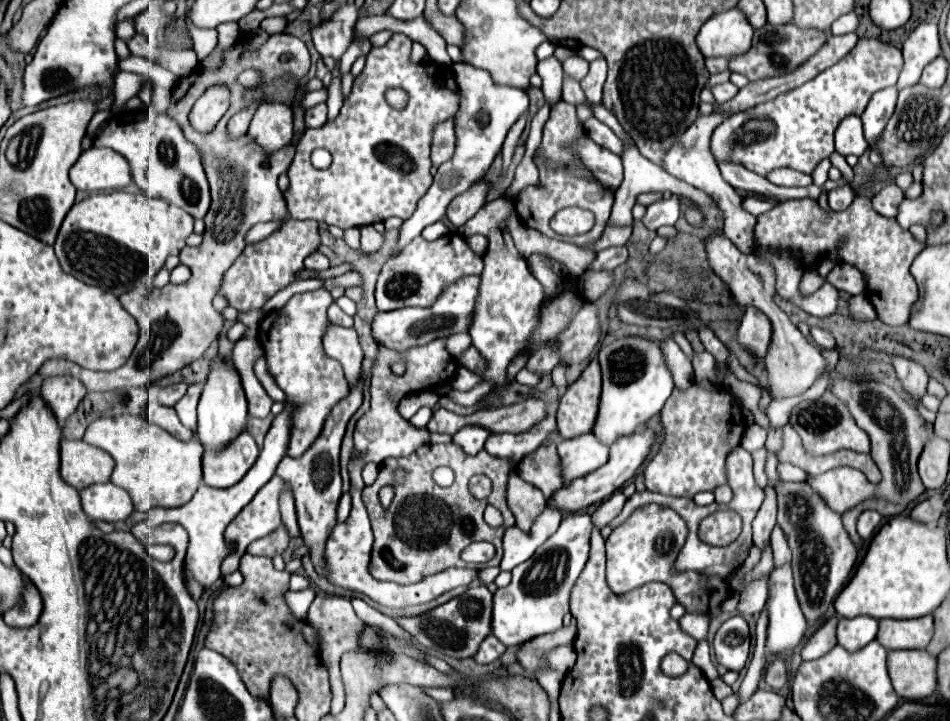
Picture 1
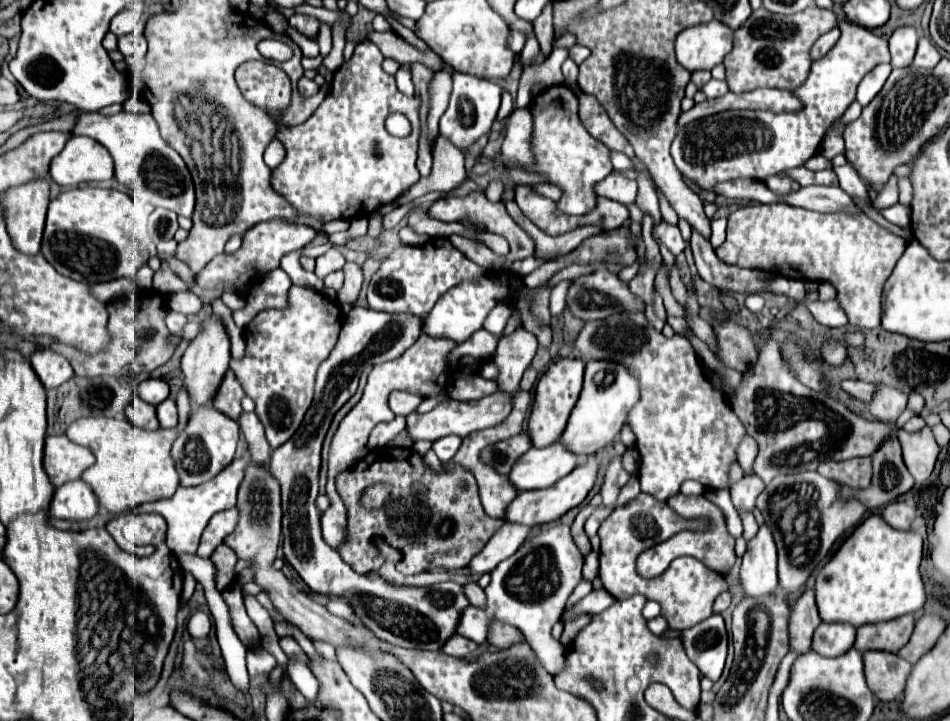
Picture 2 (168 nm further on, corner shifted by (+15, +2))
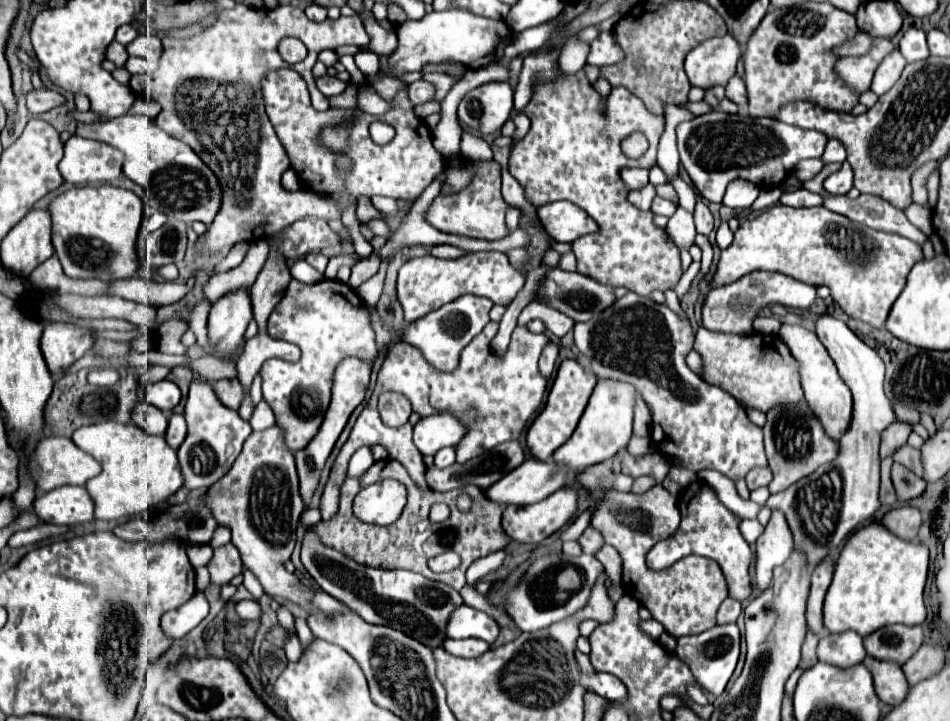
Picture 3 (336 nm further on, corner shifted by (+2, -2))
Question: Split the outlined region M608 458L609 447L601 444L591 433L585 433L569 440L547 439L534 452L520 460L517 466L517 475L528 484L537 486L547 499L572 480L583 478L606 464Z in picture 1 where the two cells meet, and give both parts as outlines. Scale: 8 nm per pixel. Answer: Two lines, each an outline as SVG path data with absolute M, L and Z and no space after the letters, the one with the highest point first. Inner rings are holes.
M585 433L577 438L558 440L557 456L562 478L569 483L606 464L609 447L601 444L593 434Z
M547 439L534 452L524 456L517 466L517 475L537 486L546 499L567 485L558 465L557 443L558 439Z

